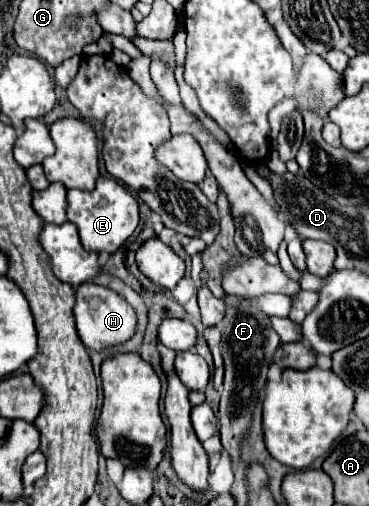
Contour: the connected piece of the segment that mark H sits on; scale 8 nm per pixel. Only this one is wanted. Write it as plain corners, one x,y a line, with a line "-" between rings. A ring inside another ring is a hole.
84,282
76,288
76,306
74,306
74,318
76,318
76,330
80,340
84,342
86,348
90,350
104,350
108,346
116,346
126,342
136,328
136,314
132,310
132,306
114,290
98,286
94,282
-
88,298
100,298
100,304
96,308
90,306

